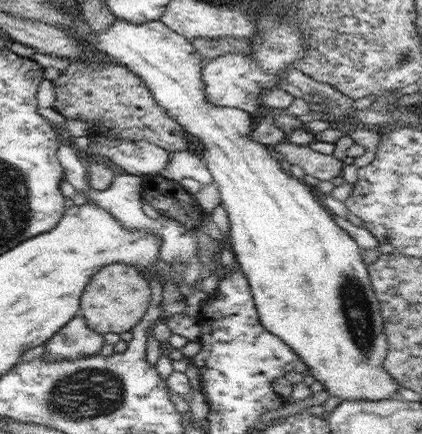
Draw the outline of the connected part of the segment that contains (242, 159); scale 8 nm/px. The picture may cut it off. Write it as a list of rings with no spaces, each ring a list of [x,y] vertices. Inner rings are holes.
[[[84,17],[71,21],[68,30],[71,34],[105,52],[112,62],[135,72],[169,116],[205,146],[203,158],[218,184],[220,203],[225,206],[229,218],[228,245],[235,254],[237,268],[248,279],[261,325],[287,343],[307,365],[315,382],[323,384],[333,397],[381,401],[399,392],[399,383],[385,370],[388,343],[379,300],[373,291],[361,249],[349,232],[334,220],[333,213],[315,199],[310,186],[291,177],[284,164],[271,155],[271,147],[251,139],[252,116],[249,112],[235,107],[216,107],[207,102],[201,67],[204,60],[189,39],[171,31],[160,19],[139,25],[115,19],[107,31],[97,35],[89,29]]]

